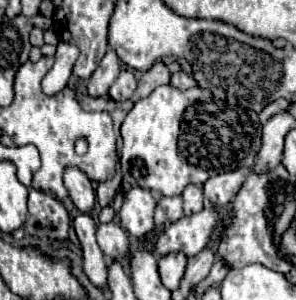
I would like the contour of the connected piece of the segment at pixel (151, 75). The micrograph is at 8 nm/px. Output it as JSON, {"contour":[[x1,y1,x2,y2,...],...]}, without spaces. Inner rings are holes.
{"contour":[[155,62,151,70,147,70,147,72,143,72,143,74,139,76,139,86,137,86,137,90,135,90,135,94,133,94,131,100,137,102,137,100,149,96,157,86,169,84,169,80,171,80,169,68,167,68,163,62]]}

